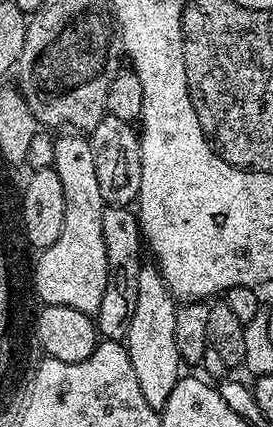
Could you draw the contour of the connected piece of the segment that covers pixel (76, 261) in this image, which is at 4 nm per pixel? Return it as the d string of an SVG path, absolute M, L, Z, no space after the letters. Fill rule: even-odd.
M62 133L54 139L54 172L64 185L64 225L52 245L41 248L38 264L32 267L34 294L46 305L68 305L80 313L97 316L108 277L108 253L104 253L104 229L100 217L107 204L100 197L95 160L89 138Z

